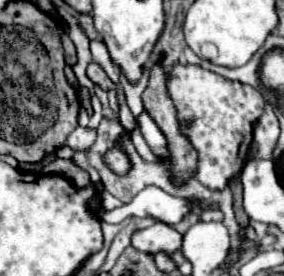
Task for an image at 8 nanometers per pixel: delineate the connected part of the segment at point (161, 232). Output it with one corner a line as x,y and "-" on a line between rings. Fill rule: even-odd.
154,224
152,228
144,228
138,230
132,236
132,246
140,252
146,254
160,254
166,252
170,258
174,256
174,252
178,252
182,248
182,234
174,228
168,228
166,224

